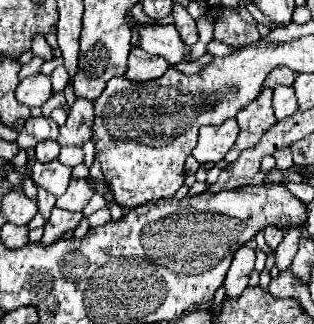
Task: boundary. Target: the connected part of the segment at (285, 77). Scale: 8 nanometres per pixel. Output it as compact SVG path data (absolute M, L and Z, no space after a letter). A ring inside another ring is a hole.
M277 67L273 69L273 73L265 79L265 87L269 89L275 89L277 85L293 85L297 73L293 73L291 69L285 69L285 67Z

